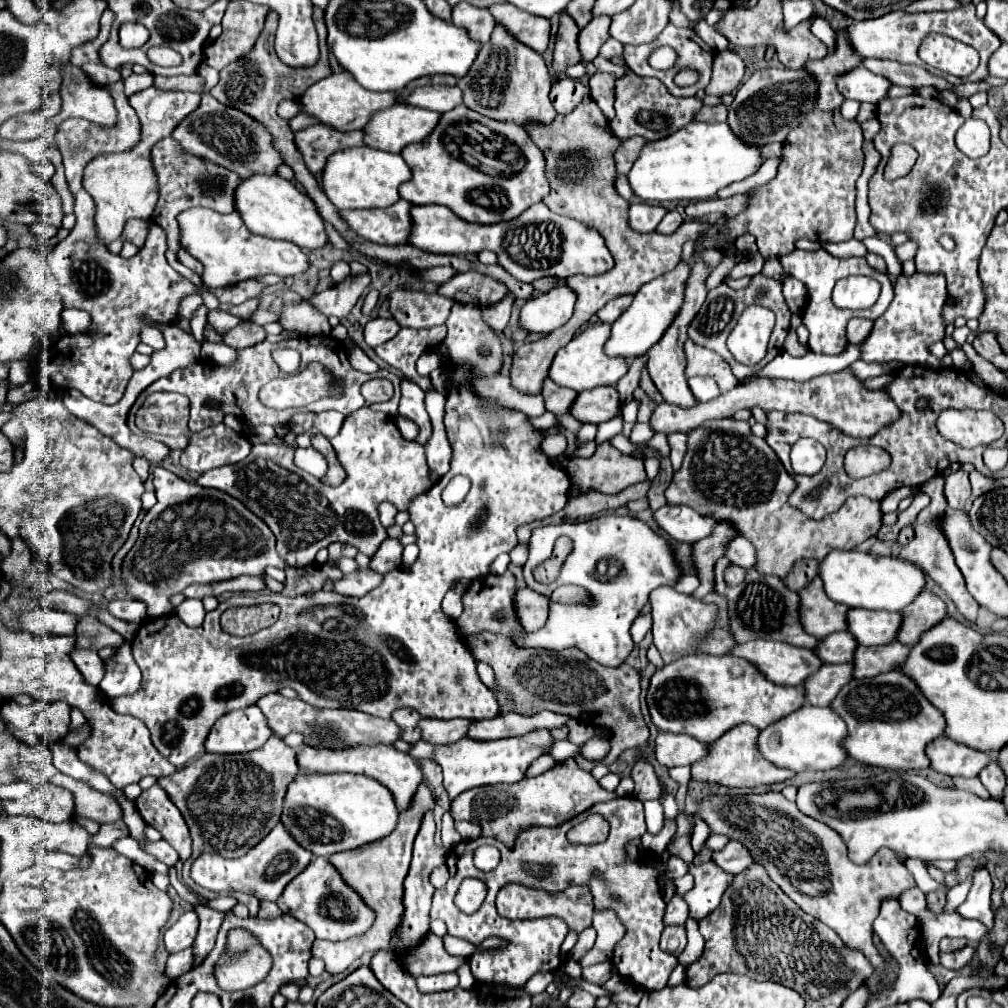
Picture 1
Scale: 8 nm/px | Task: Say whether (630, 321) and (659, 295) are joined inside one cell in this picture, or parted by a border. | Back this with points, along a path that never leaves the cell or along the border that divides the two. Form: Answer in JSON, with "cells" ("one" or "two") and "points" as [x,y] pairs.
{"cells":"one","points":[[646,310]]}

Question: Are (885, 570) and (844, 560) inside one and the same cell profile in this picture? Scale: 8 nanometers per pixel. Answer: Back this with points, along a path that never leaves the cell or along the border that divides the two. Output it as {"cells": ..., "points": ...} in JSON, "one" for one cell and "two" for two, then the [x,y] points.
{"cells":"one","points":[[864,562]]}

